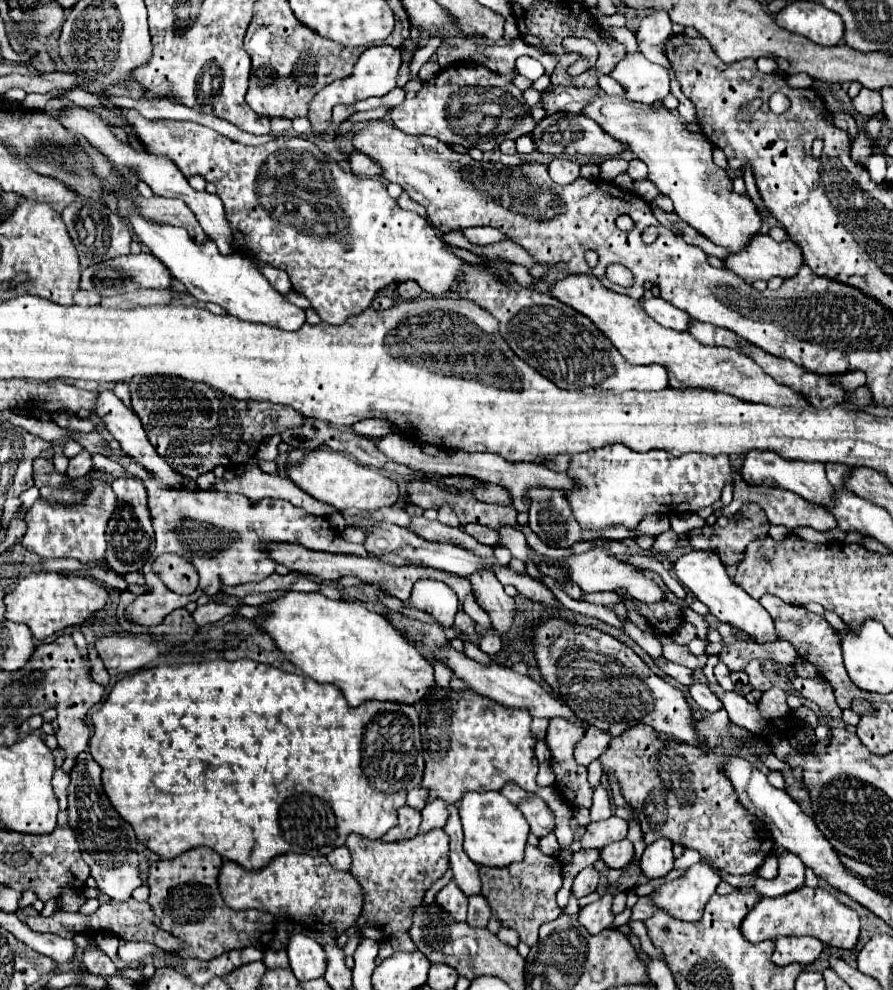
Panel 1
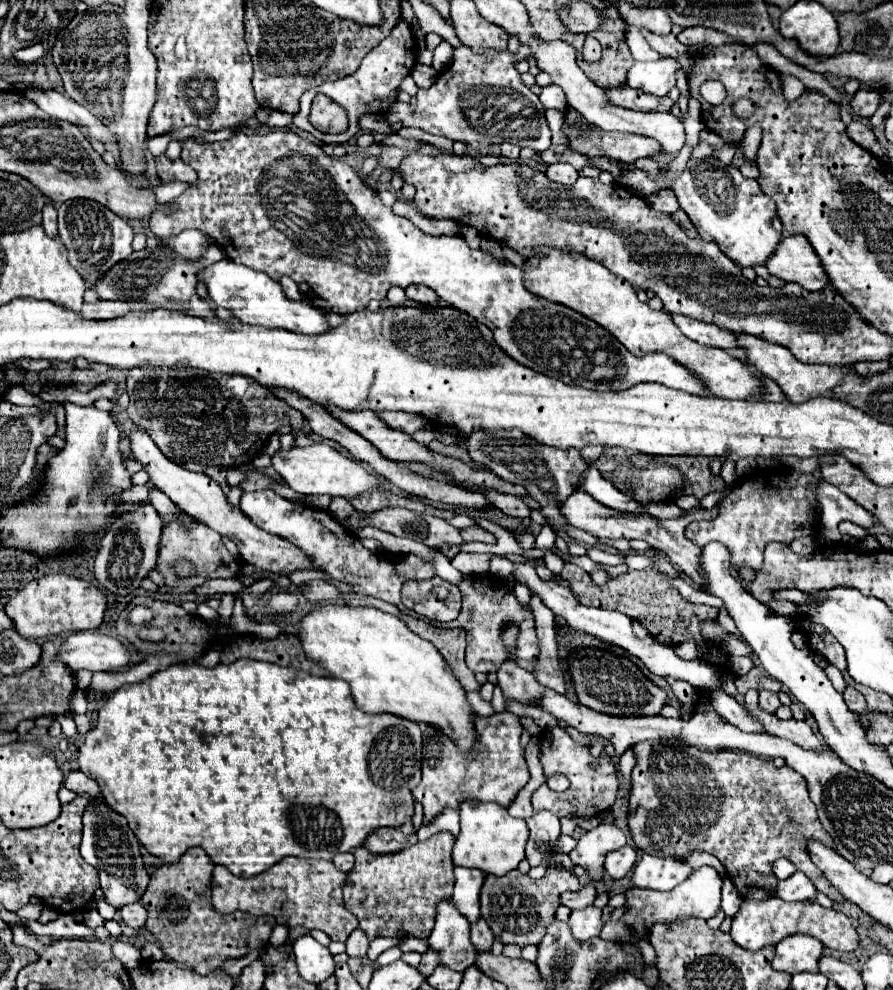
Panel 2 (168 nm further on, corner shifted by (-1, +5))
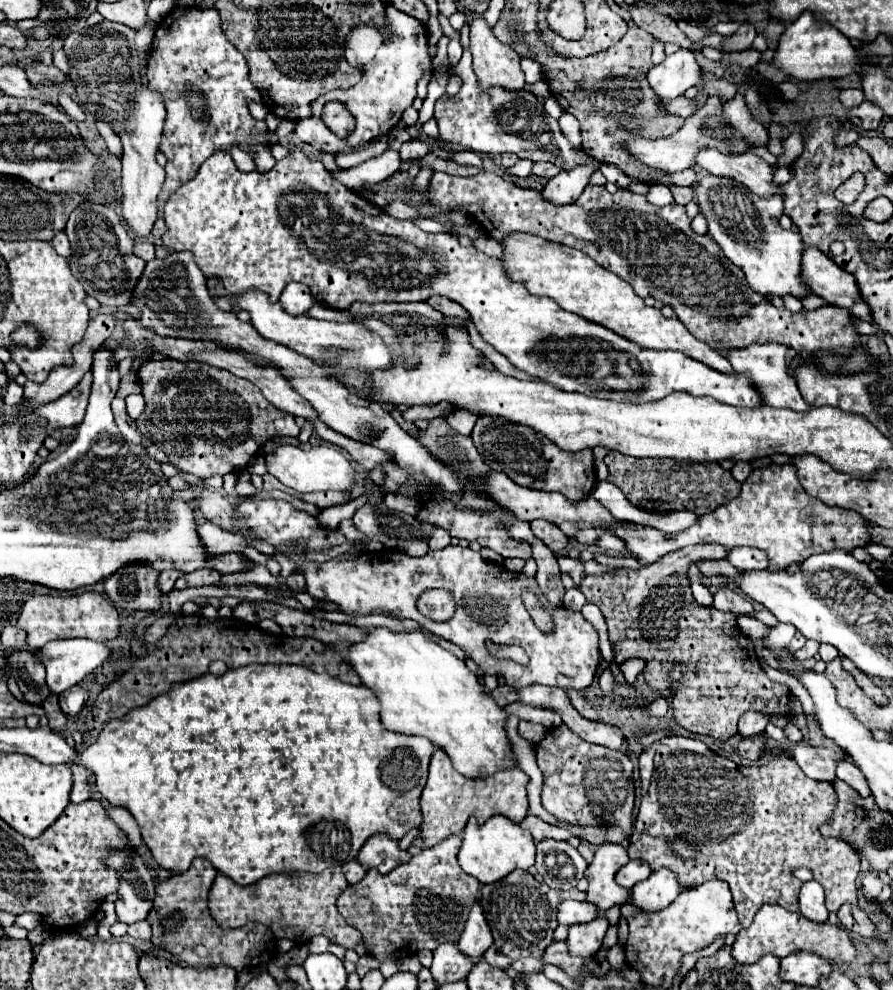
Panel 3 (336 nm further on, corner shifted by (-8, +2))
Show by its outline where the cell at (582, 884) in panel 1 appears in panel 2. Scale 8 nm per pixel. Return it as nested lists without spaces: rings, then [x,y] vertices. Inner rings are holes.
[[[587,882],[587,884],[585,884],[581,890],[577,890],[577,892],[563,892],[563,894],[559,896],[559,902],[561,902],[561,906],[567,906],[567,908],[571,908],[571,910],[583,910],[583,908],[587,908],[587,906],[593,904],[595,896],[597,896],[595,884],[593,884],[593,882]]]

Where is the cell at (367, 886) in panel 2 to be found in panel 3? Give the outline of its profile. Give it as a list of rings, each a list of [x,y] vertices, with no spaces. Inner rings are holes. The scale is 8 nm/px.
[[[450,835],[440,845],[424,849],[386,875],[368,869],[362,881],[348,885],[338,897],[338,911],[350,925],[362,931],[362,943],[378,961],[396,961],[422,949],[434,951],[444,941],[458,941],[468,907],[480,891],[480,883],[464,873],[456,861],[460,843],[460,835]]]

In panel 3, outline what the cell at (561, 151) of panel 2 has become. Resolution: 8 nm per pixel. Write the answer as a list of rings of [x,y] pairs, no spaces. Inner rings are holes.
[[[540,161],[540,163],[534,163],[534,167],[532,167],[532,173],[534,175],[538,175],[538,177],[554,177],[554,175],[558,175],[558,171],[560,171],[560,167],[554,167],[554,163],[546,163],[546,161]]]

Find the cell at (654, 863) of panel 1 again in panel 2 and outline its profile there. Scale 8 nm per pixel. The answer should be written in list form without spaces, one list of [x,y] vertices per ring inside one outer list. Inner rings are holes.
[[[643,854],[641,862],[633,870],[631,882],[639,888],[671,890],[679,882],[683,882],[687,876],[691,876],[691,872],[693,868],[689,868],[687,862]]]

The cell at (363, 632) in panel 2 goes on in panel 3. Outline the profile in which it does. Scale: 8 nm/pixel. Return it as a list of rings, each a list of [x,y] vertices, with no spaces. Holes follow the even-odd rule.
[[[388,627],[366,629],[364,641],[352,643],[346,651],[346,659],[358,673],[362,685],[372,689],[380,701],[380,721],[388,731],[398,731],[406,735],[428,737],[434,745],[442,747],[458,773],[466,777],[492,775],[502,767],[514,763],[512,745],[506,737],[504,723],[506,713],[494,703],[494,699],[484,691],[476,673],[472,673],[462,659],[446,651],[420,631],[390,631]]]

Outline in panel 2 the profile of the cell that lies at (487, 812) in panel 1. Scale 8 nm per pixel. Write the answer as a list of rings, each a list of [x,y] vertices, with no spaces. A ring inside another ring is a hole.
[[[463,802],[459,808],[461,814],[461,832],[453,846],[453,864],[463,868],[477,868],[483,874],[503,876],[509,870],[515,870],[517,864],[525,858],[525,842],[529,828],[525,820],[509,816],[507,808],[495,802]]]

